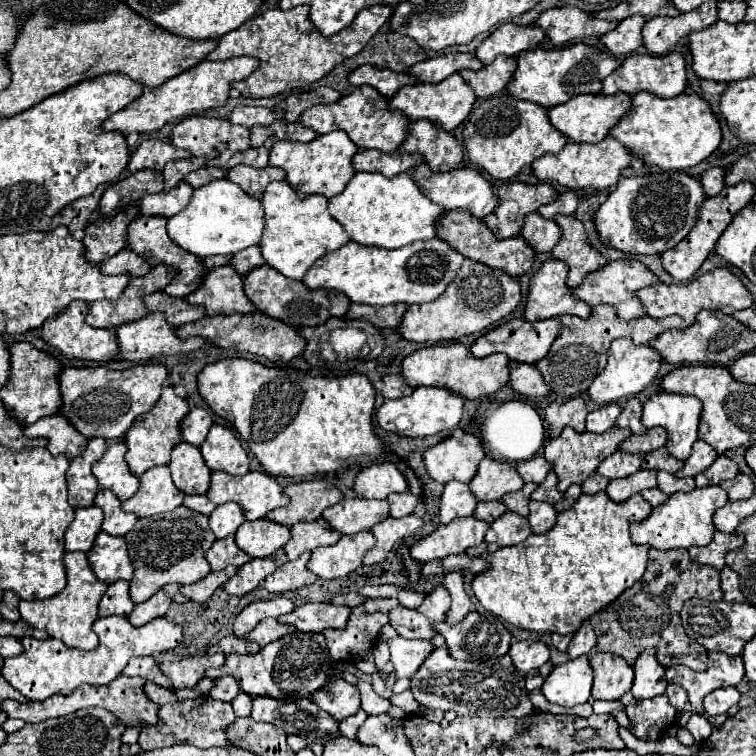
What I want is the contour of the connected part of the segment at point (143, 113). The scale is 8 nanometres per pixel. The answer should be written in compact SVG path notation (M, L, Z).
M232 57L226 61L202 61L196 67L168 79L164 85L156 89L146 89L138 99L134 99L128 107L110 115L102 123L102 131L118 131L122 135L128 133L154 133L160 131L172 119L190 117L194 113L202 113L212 107L220 107L226 103L230 93L230 83L248 77L258 67L258 59L254 57Z

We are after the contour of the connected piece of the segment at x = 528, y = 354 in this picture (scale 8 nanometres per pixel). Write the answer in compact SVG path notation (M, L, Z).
M512 319L512 321L506 321L498 327L490 329L482 337L478 337L476 343L470 347L470 351L474 357L486 357L492 353L506 353L512 361L538 363L540 359L544 359L544 355L548 355L552 343L560 335L560 329L562 329L560 319L546 319L546 321L536 321L536 323L530 323L526 319Z

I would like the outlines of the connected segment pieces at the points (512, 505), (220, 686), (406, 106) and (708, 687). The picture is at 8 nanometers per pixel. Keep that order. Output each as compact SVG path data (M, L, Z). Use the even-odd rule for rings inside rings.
M526 485L524 489L520 489L520 491L516 491L516 493L508 493L508 495L504 495L504 499L502 499L502 503L510 509L510 511L514 511L514 513L518 513L518 515L528 515L528 501L530 501L530 489L532 489L532 485Z
M220 677L216 679L216 687L212 687L212 693L208 693L212 699L220 701L232 701L240 693L240 685L232 677Z
M458 73L446 77L440 83L416 83L416 85L406 85L402 87L392 99L390 99L390 109L400 109L406 117L410 117L410 121L418 121L418 119L430 119L434 121L440 129L444 131L452 131L456 129L460 123L464 123L464 119L470 115L472 105L476 101L476 95L472 91L472 87L460 79Z
M710 653L710 665L706 671L692 671L690 667L670 667L666 669L670 683L678 683L686 689L692 703L692 711L702 713L702 699L718 687L738 685L744 677L742 657L728 657L724 653Z

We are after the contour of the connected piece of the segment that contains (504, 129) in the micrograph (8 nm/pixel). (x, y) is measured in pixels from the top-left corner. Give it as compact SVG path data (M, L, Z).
M500 93L500 95L494 95L490 99L484 99L468 117L462 135L464 135L464 147L468 151L470 161L474 165L478 165L480 169L484 169L486 173L490 173L494 179L502 179L502 181L518 175L522 171L522 167L530 165L534 159L538 159L546 153L558 153L568 143L568 139L550 123L548 111L544 107L530 103L530 101L514 99L508 93Z

